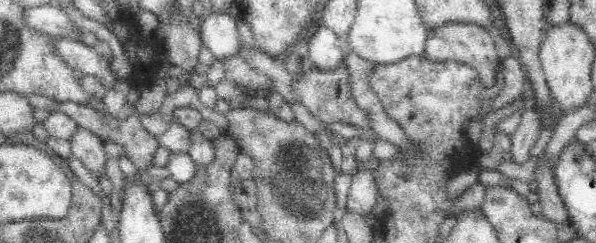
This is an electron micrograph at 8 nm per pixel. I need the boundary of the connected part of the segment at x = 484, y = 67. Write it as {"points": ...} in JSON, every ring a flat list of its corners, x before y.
{"points":[[459,22,442,24,440,28,434,28,428,32,424,55,432,61,454,61,467,64,477,72,482,86,492,88,496,84,498,62,501,61,496,53,494,37,494,34,477,24,460,24]]}

